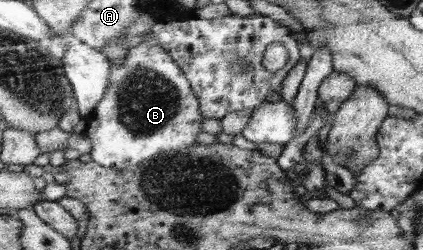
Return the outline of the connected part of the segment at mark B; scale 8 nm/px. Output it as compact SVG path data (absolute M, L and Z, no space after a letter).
M156 39L127 50L123 64L110 64L108 90L90 114L84 132L91 140L93 162L116 170L134 168L161 152L176 153L193 146L204 118L190 81Z

